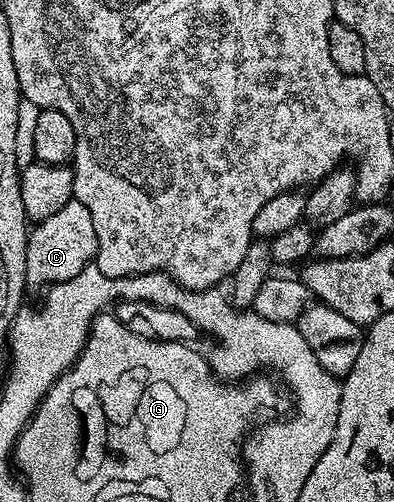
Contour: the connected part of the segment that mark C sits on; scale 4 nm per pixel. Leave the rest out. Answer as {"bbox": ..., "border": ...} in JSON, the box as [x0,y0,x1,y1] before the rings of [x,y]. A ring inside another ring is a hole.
{"bbox":[25,201,97,288],"border":[[[72,201],[61,208],[54,216],[38,223],[28,233],[27,251],[25,252],[25,272],[28,287],[46,288],[54,282],[73,280],[77,272],[92,265],[97,252],[97,232],[93,228],[93,216],[89,216],[89,208],[85,204]]]}

